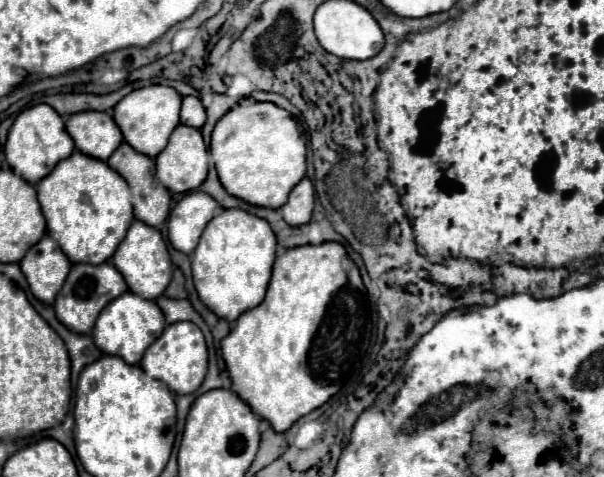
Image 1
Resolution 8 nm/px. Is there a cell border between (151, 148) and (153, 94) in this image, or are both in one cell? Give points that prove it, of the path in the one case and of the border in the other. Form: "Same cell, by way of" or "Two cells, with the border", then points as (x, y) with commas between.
Same cell, by way of (150, 121)

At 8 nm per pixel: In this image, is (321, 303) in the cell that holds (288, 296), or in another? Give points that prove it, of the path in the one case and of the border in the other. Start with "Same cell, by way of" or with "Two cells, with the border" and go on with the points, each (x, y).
Same cell, by way of (305, 299)

